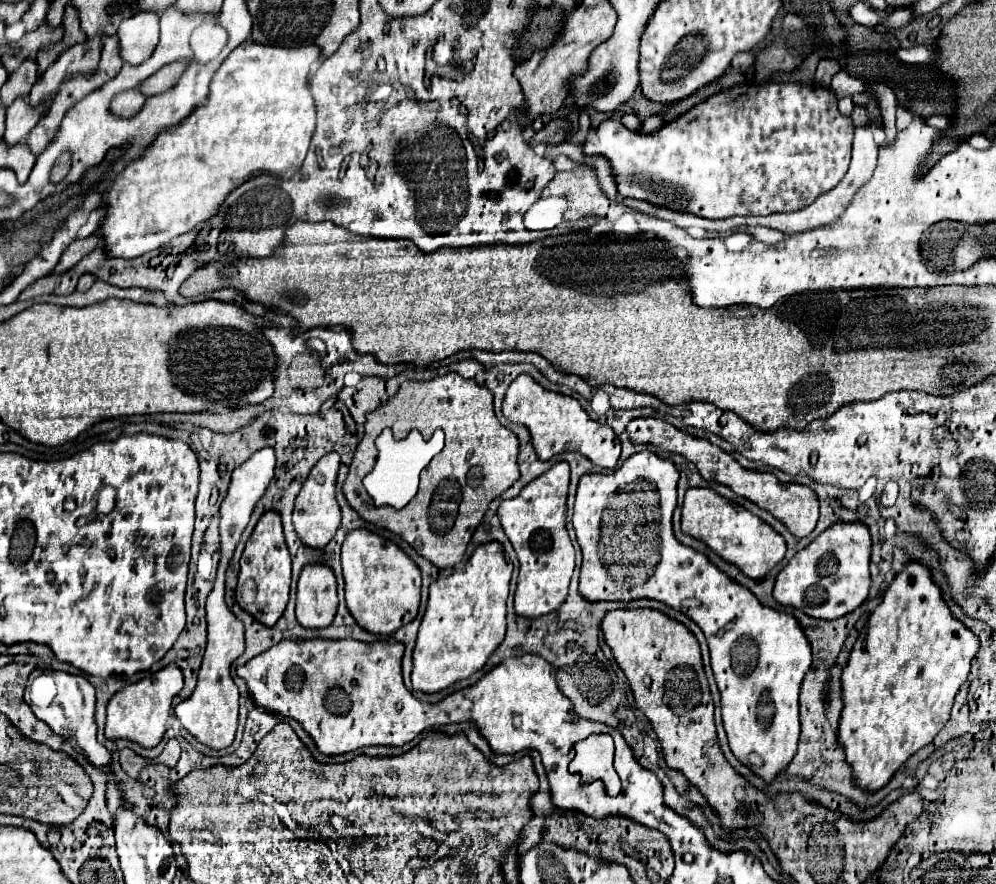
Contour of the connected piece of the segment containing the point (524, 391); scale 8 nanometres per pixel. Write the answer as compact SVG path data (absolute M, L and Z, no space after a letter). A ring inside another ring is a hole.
M520 374L512 380L502 402L502 414L510 422L524 424L530 430L536 454L542 460L550 460L560 452L580 452L600 468L614 468L620 458L620 440L606 424L592 420L576 398L542 388L530 374Z

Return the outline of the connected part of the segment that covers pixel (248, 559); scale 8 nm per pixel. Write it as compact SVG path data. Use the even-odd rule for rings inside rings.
M266 512L258 520L258 524L256 524L256 528L254 528L250 540L246 542L244 552L242 552L236 600L258 622L262 622L264 626L274 626L288 604L288 592L290 592L290 554L288 554L284 534L282 534L282 522L280 522L278 514ZM248 578L256 582L256 600L252 604L246 604L240 596L240 588Z

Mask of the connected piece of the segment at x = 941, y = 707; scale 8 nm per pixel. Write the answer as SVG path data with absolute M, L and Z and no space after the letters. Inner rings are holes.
M910 562L904 566L904 570L892 580L892 584L886 588L884 596L882 596L882 602L876 606L876 610L870 614L864 630L860 632L852 652L850 652L850 660L846 664L846 668L842 670L842 702L844 702L844 708L842 708L842 714L840 714L840 724L838 724L838 730L836 730L836 738L838 738L838 744L844 748L844 754L846 754L846 762L852 766L852 782L862 788L864 792L878 792L880 788L884 788L892 776L900 770L900 766L914 754L918 752L920 748L924 748L926 744L930 744L934 740L934 736L938 734L938 730L944 728L944 724L948 722L950 718L950 708L952 708L952 702L954 702L954 696L960 688L960 684L966 680L968 672L970 672L970 662L974 658L974 654L978 652L980 644L978 644L978 638L962 624L958 622L950 608L946 606L946 602L942 600L942 594L940 594L940 588L932 582L930 578L930 570L926 566L922 566L920 562Z

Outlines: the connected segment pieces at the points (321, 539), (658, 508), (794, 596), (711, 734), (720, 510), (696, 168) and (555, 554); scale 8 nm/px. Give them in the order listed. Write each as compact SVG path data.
M336 452L324 454L316 462L316 466L310 470L306 482L302 484L302 490L298 492L298 496L294 500L292 524L294 524L294 530L304 546L324 548L332 540L332 536L336 534L336 530L340 526L340 508L338 508L338 502L334 496L338 466L340 466L340 454L336 454Z
M642 450L632 454L612 474L584 474L578 484L574 504L574 530L582 548L582 568L578 592L588 602L616 600L630 602L650 598L684 612L694 620L708 642L712 672L722 696L722 720L732 754L746 764L756 776L772 784L788 768L800 738L798 694L800 684L810 668L812 650L802 628L792 614L762 606L744 586L732 582L704 554L680 544L672 532L672 512L676 508L678 470L672 460L662 460L654 452Z
M836 522L780 570L774 584L774 600L822 620L850 614L866 600L870 590L870 550L872 540L864 524Z
M612 610L602 622L602 632L618 666L630 680L636 708L644 712L660 740L668 768L682 770L686 766L682 762L688 760L692 748L702 752L716 742L714 704L698 640L684 624L658 610Z
M688 488L682 504L682 532L704 542L720 558L734 564L748 578L766 576L786 554L784 538L746 508L732 504L710 488Z
M768 82L740 84L712 94L654 134L632 132L620 120L604 120L596 128L596 142L586 142L582 152L608 160L622 198L636 198L676 212L720 220L746 214L794 212L812 204L846 174L852 138L852 118L838 112L838 98L830 88L798 82Z
M558 462L540 478L522 488L516 498L504 500L498 508L502 528L520 560L520 578L514 594L514 608L520 616L544 616L558 610L566 600L568 584L574 572L574 548L566 532L568 484L570 466L566 462Z

